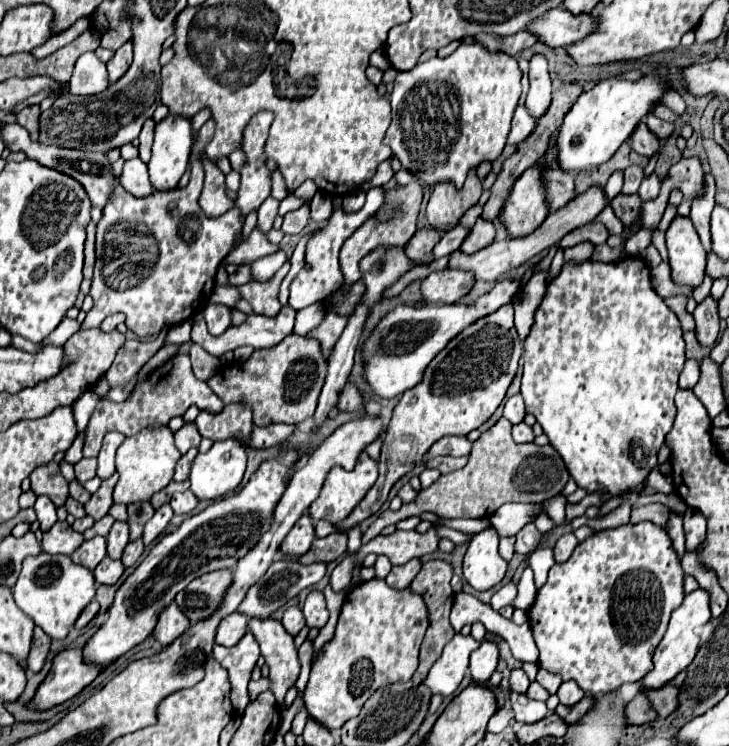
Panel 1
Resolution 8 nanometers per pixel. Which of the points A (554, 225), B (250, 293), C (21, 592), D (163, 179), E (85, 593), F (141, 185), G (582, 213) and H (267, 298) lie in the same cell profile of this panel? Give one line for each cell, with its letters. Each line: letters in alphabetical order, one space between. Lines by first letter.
A G
B H
C E
D
F

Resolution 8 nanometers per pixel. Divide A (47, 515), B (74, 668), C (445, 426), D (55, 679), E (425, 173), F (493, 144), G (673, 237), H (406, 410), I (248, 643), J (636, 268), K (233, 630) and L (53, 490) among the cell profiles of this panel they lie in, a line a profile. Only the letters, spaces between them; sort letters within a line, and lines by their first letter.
A
B D
C H
E F
G
I
J
K
L

